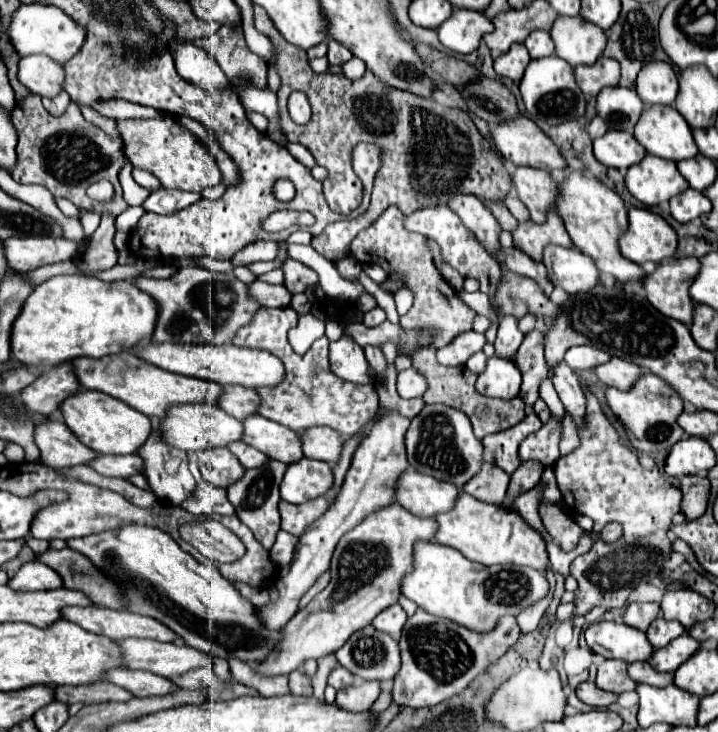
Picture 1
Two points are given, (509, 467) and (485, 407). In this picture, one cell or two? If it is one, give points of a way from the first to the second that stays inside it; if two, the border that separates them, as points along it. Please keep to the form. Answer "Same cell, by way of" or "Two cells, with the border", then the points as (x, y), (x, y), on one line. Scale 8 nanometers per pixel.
Two cells, with the border (481, 440), (521, 423), (526, 418), (528, 409)

